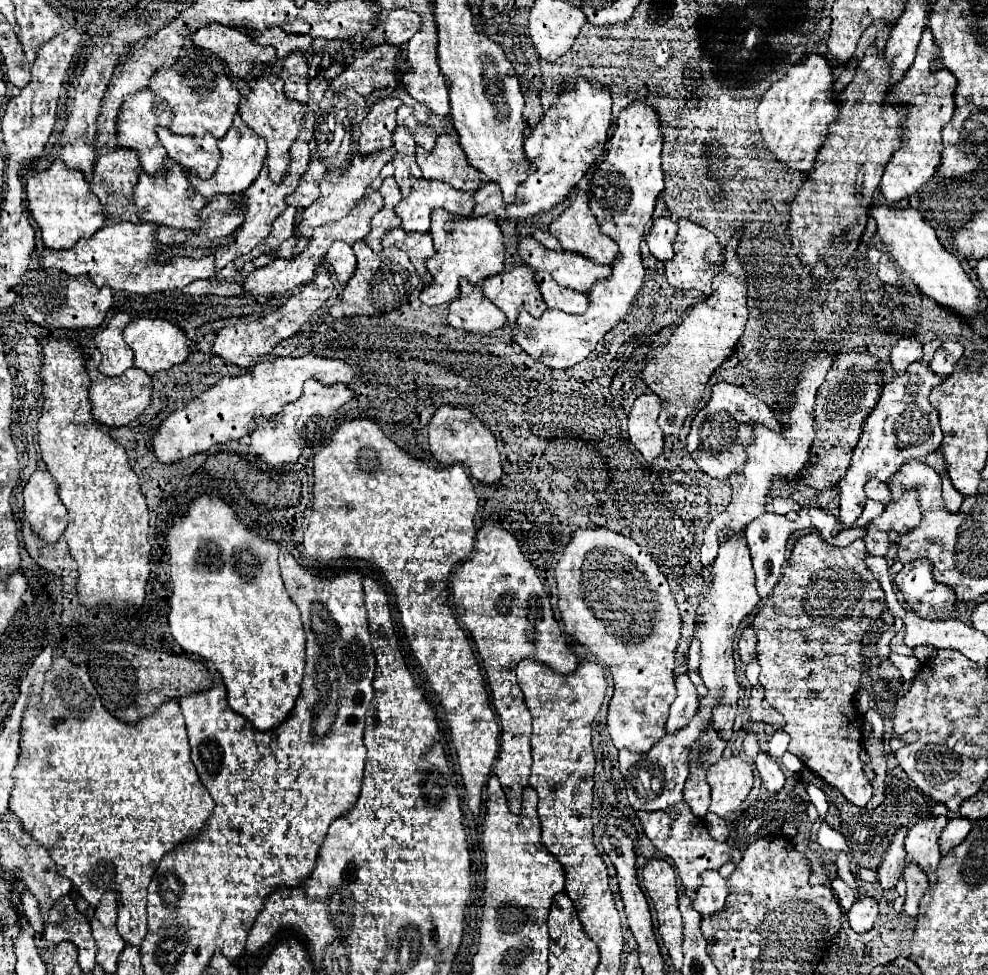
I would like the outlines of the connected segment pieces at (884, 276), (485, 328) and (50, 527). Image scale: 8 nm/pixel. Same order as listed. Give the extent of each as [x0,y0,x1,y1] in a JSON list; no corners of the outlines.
[[878,254,898,284],[448,280,506,334],[24,470,68,542]]

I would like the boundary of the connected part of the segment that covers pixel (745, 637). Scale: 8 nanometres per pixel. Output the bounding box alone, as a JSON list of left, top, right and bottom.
[738,626,756,666]

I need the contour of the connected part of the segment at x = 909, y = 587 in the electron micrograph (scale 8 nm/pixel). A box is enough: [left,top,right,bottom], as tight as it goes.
[894,558,958,620]

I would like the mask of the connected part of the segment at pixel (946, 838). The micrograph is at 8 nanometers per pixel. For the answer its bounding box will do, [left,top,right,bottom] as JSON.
[940,818,972,854]

